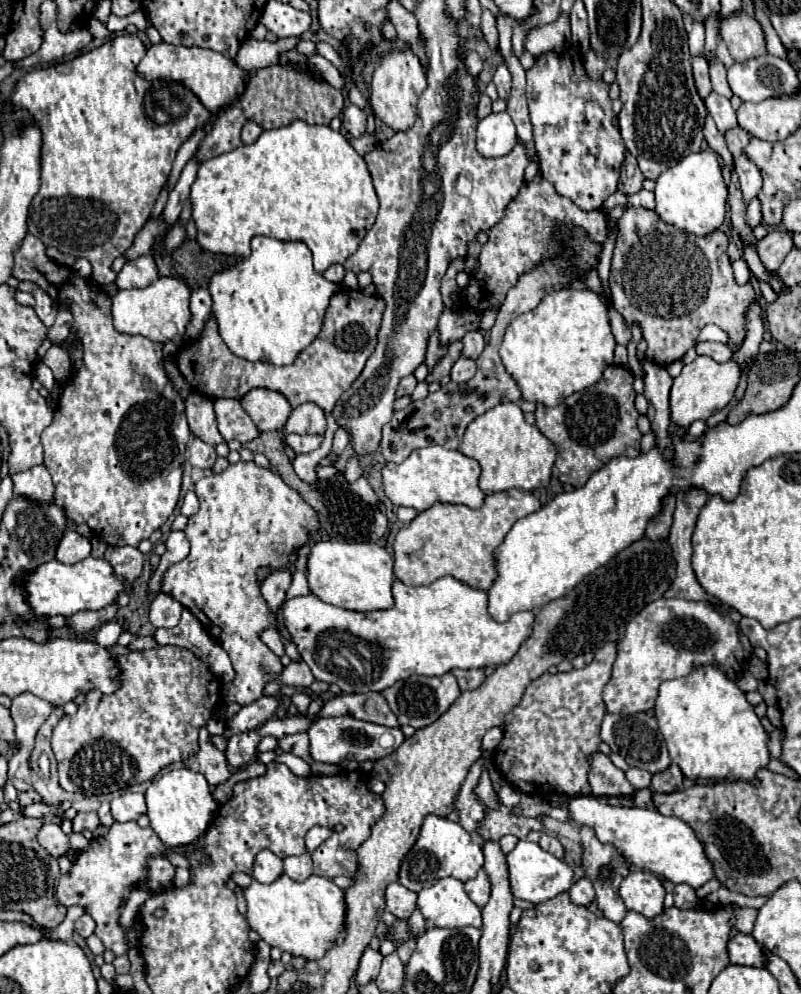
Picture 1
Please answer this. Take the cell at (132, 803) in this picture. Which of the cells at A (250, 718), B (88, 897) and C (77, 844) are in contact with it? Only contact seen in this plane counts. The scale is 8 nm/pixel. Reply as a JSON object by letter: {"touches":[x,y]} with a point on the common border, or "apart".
{"A":"apart","B":{"touches":[125,821]},"C":"apart"}

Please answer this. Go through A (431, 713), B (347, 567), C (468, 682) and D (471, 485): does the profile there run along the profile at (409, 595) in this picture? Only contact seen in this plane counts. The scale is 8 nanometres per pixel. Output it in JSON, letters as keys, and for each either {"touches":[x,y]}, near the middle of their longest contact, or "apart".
{"A":{"touches":[414,674]},"B":{"touches":[358,610]},"C":{"touches":[466,669]},"D":"apart"}

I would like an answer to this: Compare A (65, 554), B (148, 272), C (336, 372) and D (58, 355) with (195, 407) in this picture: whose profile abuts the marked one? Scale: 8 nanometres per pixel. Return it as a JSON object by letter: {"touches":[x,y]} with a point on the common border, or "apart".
{"A":"apart","B":"apart","C":{"touches":[203,395]},"D":"apart"}

